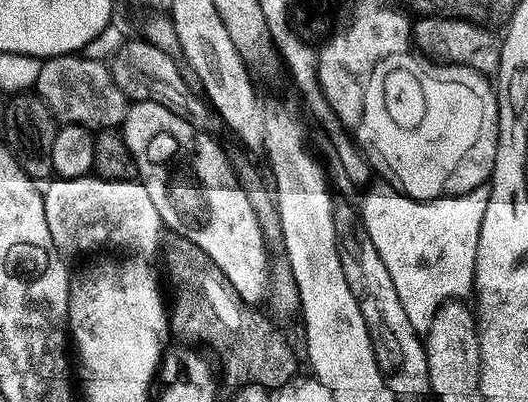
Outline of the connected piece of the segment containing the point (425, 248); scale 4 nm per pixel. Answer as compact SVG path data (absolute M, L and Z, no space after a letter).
M480 187L469 195L457 195L454 199L435 199L420 203L396 191L372 191L364 199L362 226L374 241L374 249L382 252L386 269L394 277L394 285L400 289L402 305L421 337L427 336L430 325L443 303L464 301L476 289L476 262L478 261L478 241L482 221L488 208L488 187Z

